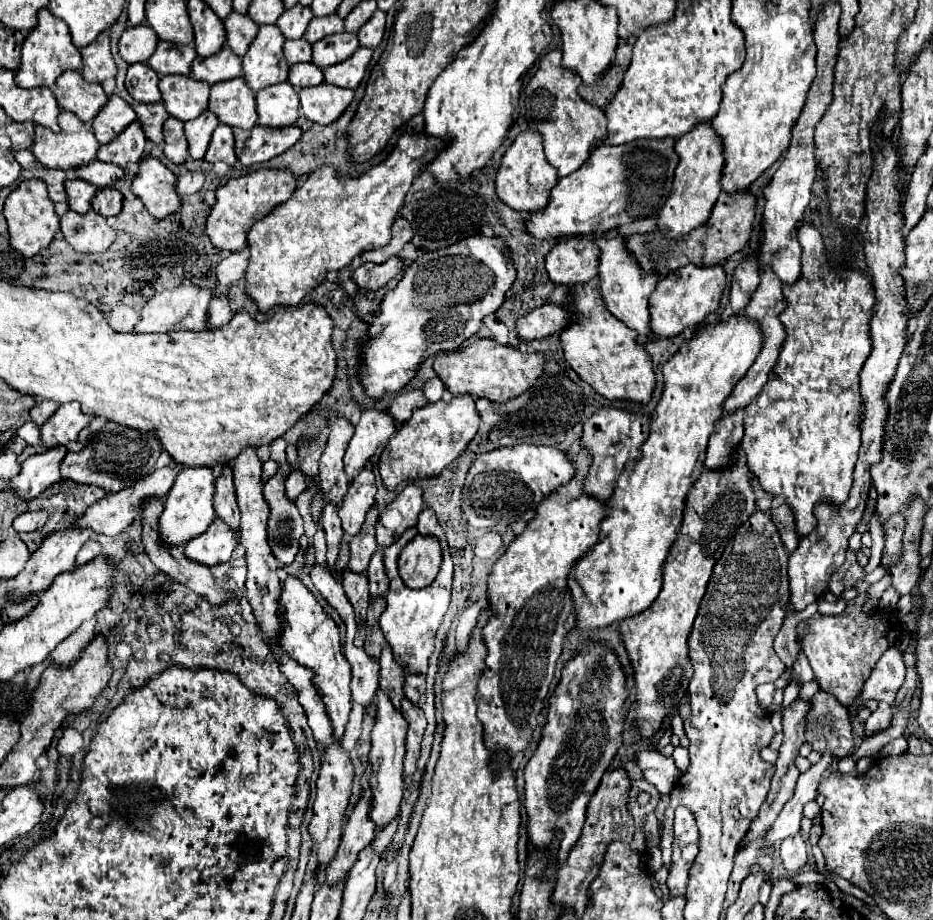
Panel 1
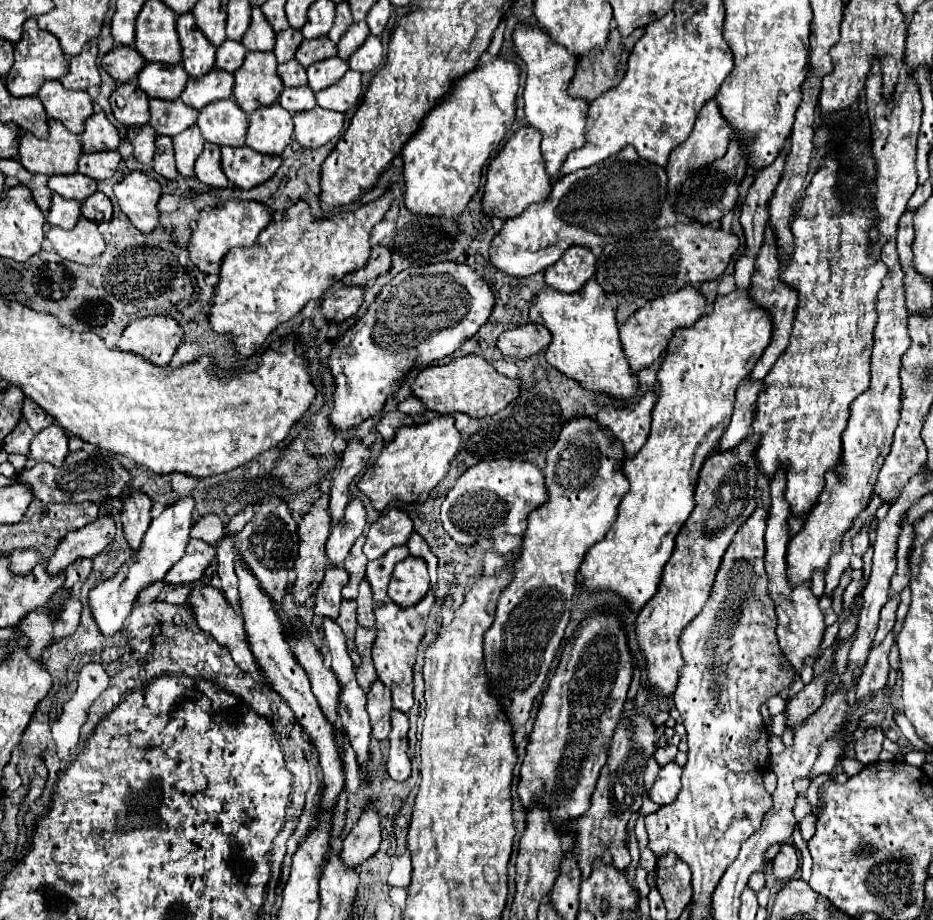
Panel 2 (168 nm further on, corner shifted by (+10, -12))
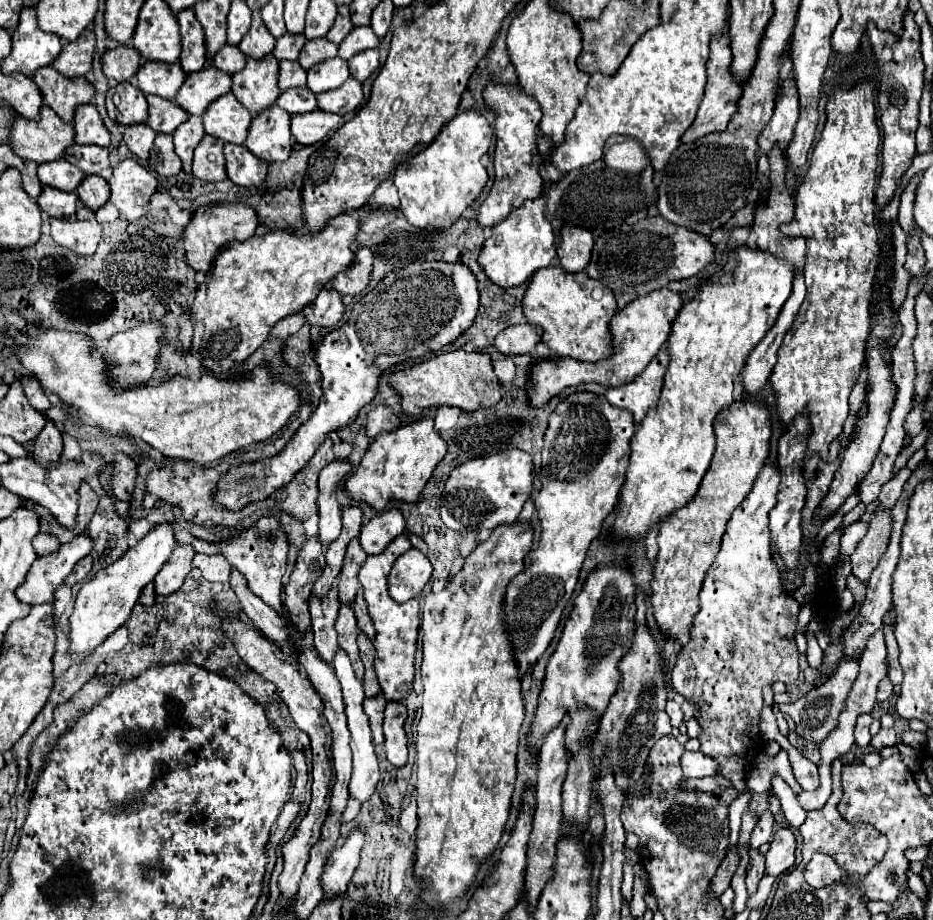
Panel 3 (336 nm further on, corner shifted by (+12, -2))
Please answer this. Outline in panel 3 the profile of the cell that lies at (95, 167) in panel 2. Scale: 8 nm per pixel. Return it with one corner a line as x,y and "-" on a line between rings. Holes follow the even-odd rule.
70,145
64,153
64,159
80,167
86,175
100,173
104,167
110,165
108,149
98,145

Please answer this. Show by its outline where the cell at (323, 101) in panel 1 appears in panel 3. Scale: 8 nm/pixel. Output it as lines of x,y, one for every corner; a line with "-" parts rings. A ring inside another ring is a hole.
322,109
310,113
292,115
292,135
300,145
314,145
332,131
338,129
342,117
338,113
326,113

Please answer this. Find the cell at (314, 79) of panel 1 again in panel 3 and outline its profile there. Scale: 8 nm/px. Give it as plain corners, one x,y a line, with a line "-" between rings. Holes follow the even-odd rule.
292,87
292,89
286,89
286,91
280,93
280,97
278,97
276,103
278,103
278,107
286,109
290,115
308,113
308,111
318,109
316,95
310,93
308,87

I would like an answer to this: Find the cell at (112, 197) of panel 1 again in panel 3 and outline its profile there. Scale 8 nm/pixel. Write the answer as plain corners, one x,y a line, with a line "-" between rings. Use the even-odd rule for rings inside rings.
88,175
84,177
82,185
76,189
76,195
88,209
98,211
108,201
110,187
100,175

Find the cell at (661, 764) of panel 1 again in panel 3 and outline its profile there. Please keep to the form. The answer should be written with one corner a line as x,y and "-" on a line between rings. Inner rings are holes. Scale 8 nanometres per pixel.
686,751
680,759
680,767
682,767
682,773
686,775
686,779
692,779
692,777
714,775
718,765
714,765
714,761
710,761
710,757
702,755
700,751
696,751
696,753

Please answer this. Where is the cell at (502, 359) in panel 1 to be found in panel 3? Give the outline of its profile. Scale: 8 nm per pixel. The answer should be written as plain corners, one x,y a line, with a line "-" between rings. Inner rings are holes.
464,349
440,353
428,361
422,361
414,367
394,371
390,375
390,385
402,397
402,411
412,417
420,417
430,409
440,405
460,407
470,413
480,407
492,407
502,399
502,385
492,371
492,361
488,353
466,353

